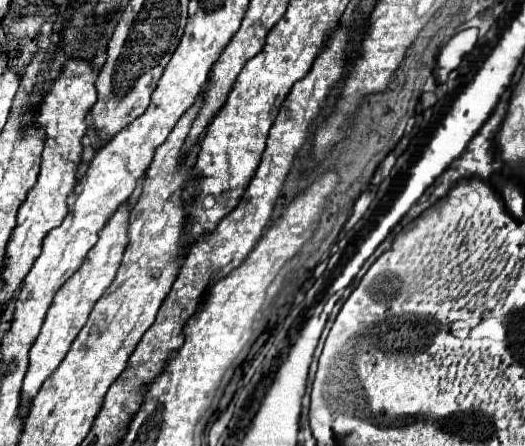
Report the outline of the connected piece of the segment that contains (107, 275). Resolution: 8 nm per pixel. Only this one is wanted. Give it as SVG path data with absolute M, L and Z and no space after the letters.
M127 202L119 206L119 210L111 216L111 220L103 226L103 230L99 232L99 242L89 250L83 266L57 290L53 304L49 306L49 312L45 316L45 322L41 326L39 338L35 340L35 344L31 346L29 352L29 370L23 382L23 404L21 404L21 412L25 414L29 410L29 400L35 398L35 394L39 392L41 384L45 382L47 376L51 376L55 372L55 368L61 364L61 360L65 358L71 342L75 340L75 336L79 334L79 330L85 326L93 304L103 296L103 292L109 288L109 284L113 282L117 268L121 264L121 256L125 252L127 246L127 226L129 226L129 208Z

